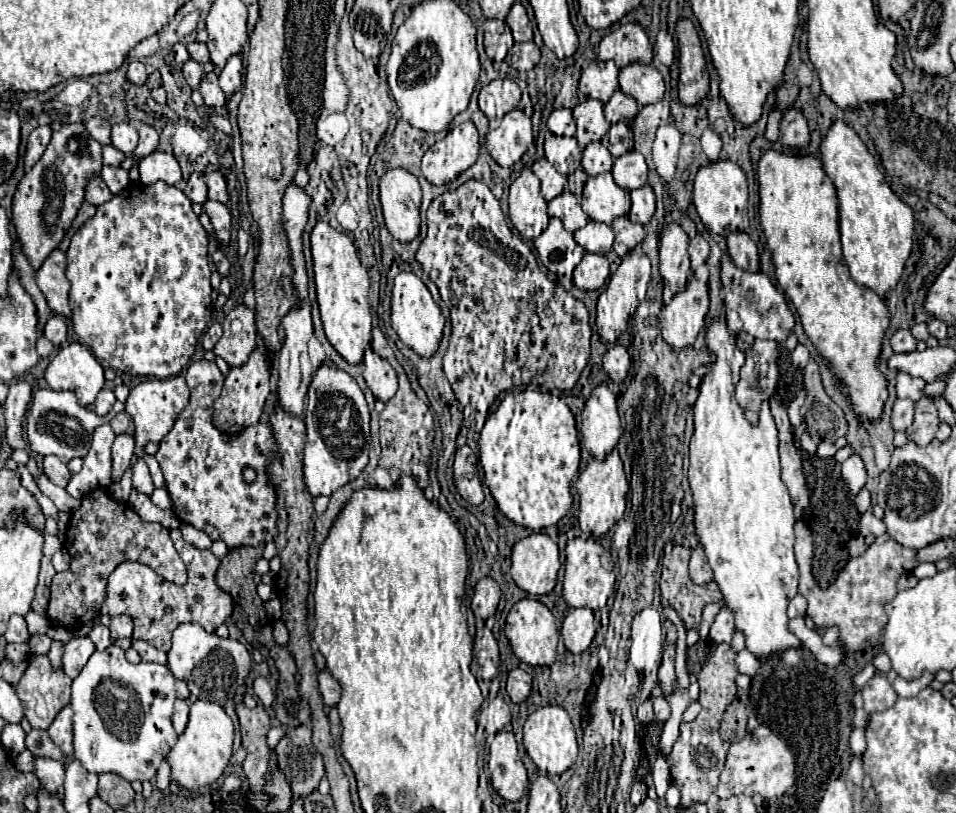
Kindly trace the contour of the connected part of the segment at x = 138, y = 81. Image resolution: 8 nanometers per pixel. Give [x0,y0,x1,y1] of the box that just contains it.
[127,61,147,85]

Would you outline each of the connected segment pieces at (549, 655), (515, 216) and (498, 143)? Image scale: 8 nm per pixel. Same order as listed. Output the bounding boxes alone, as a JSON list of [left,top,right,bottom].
[[505,599,559,667],[509,169,549,239],[485,109,533,167]]

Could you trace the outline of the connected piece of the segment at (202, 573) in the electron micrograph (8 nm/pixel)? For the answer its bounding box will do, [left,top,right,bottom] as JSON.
[101,529,233,651]

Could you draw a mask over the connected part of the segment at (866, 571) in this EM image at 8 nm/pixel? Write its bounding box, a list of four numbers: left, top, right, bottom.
[794,520,919,651]

